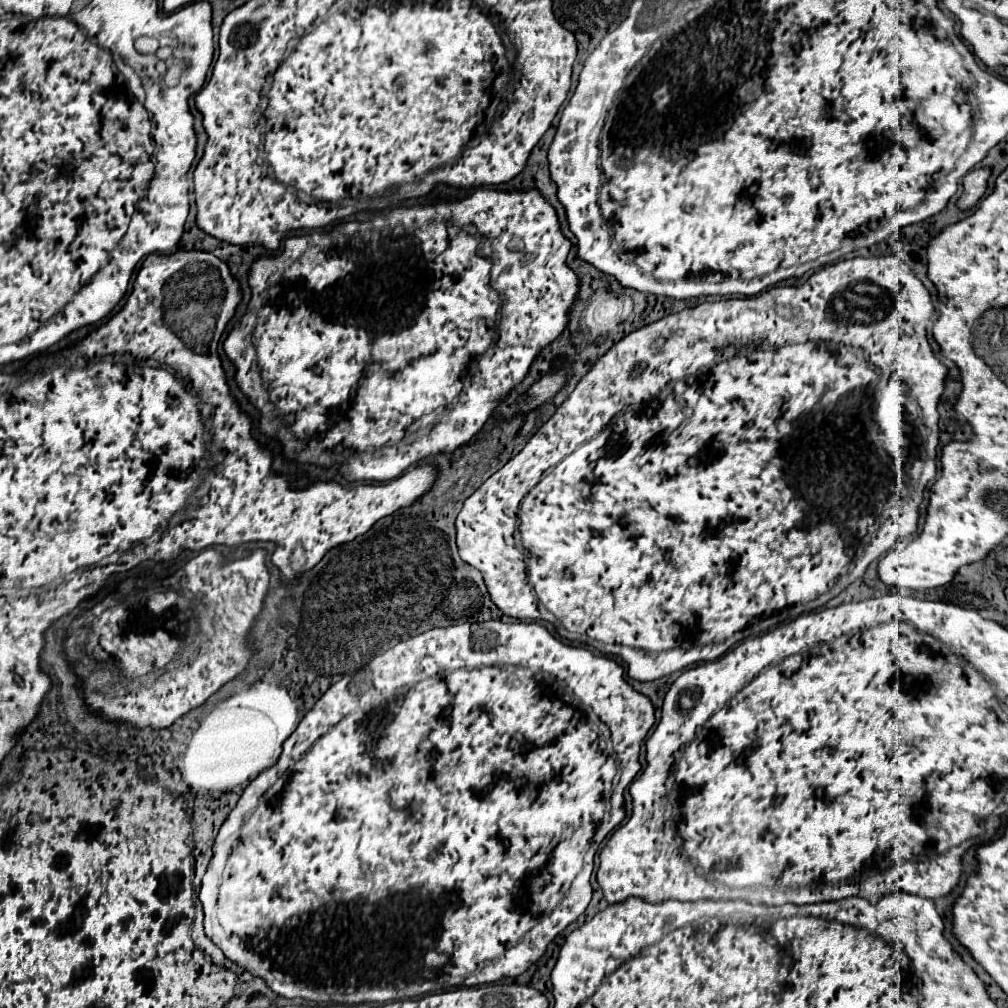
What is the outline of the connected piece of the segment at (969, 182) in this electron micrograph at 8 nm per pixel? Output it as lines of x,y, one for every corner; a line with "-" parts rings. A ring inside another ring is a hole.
979,167
965,175
965,181
963,181
965,191
963,191
961,199
957,201
959,209
969,209
983,197
989,177
991,177
991,167

